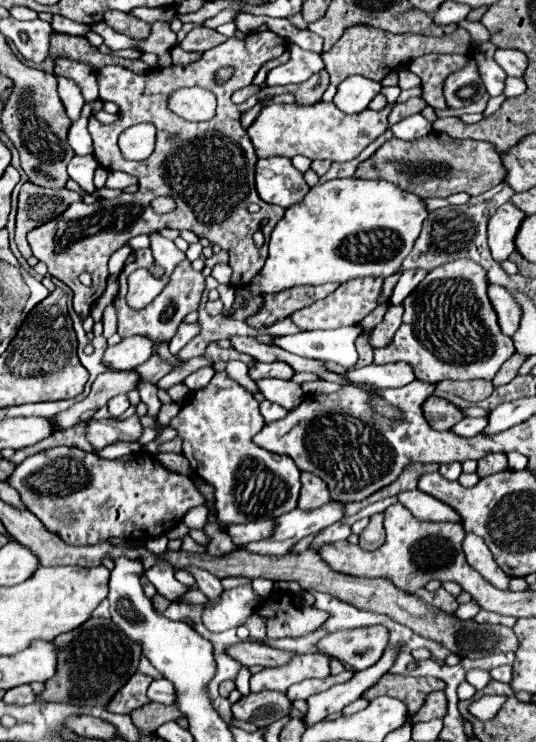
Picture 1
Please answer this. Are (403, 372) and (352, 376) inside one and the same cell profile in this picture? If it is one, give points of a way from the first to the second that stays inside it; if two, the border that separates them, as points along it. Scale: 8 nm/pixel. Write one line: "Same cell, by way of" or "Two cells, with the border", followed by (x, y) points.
Same cell, by way of (381, 377)

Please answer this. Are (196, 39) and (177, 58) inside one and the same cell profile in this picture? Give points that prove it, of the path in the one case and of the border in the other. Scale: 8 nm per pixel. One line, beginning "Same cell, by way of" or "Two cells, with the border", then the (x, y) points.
Two cells, with the border (179, 46), (182, 49), (184, 49), (184, 51), (198, 52), (203, 54)

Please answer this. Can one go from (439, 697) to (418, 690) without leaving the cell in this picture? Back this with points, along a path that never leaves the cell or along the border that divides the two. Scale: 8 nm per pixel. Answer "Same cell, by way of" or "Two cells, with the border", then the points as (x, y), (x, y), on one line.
Two cells, with the border (407, 718), (413, 717), (416, 713), (418, 713), (418, 711), (424, 706), (426, 699), (429, 697), (429, 694), (432, 694), (434, 691), (444, 690)

